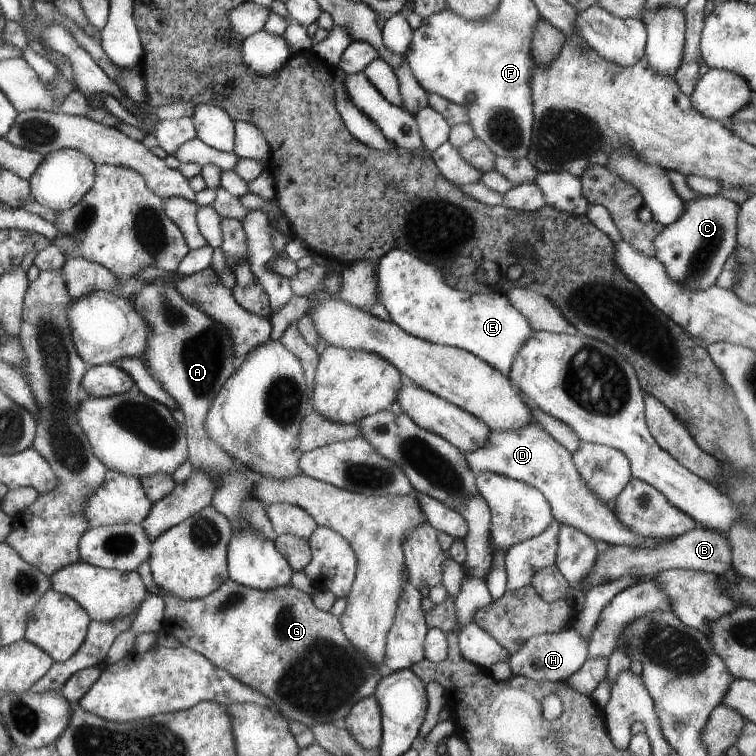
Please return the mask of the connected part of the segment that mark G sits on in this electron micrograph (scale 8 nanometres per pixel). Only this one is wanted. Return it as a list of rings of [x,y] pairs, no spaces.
[[[149,561],[142,562],[142,564],[138,566],[137,572],[140,574],[140,577],[146,586],[148,595],[154,594],[165,600],[162,629],[166,634],[171,634],[173,637],[176,637],[185,647],[189,647],[190,649],[205,655],[214,666],[228,671],[234,678],[237,678],[242,682],[242,684],[267,696],[275,705],[274,708],[276,708],[276,710],[278,710],[278,712],[280,712],[280,714],[288,721],[298,721],[309,727],[320,723],[334,723],[336,725],[341,725],[341,722],[348,716],[350,709],[352,709],[358,701],[376,693],[377,686],[387,673],[384,668],[374,665],[361,650],[358,650],[357,647],[349,641],[349,637],[345,634],[340,618],[330,614],[330,611],[322,612],[322,610],[316,608],[316,606],[312,604],[312,598],[310,598],[308,594],[293,587],[292,584],[283,586],[280,589],[274,589],[273,591],[259,591],[258,589],[245,587],[244,585],[229,579],[224,582],[224,584],[220,585],[213,593],[210,593],[208,597],[185,601],[180,597],[163,594],[163,591],[157,587],[157,584],[153,580]]]

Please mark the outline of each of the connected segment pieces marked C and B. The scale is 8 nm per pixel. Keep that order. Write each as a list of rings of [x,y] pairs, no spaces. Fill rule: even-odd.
[[[718,192],[713,195],[701,195],[696,200],[688,203],[688,209],[684,209],[681,217],[661,230],[660,236],[654,240],[656,244],[658,260],[661,260],[668,270],[668,276],[679,282],[691,291],[704,290],[717,284],[718,277],[721,276],[725,262],[737,248],[737,225],[740,221],[740,205]]]
[[[702,527],[672,537],[657,547],[610,545],[605,553],[597,552],[593,567],[581,578],[579,586],[582,592],[587,593],[595,586],[611,583],[624,575],[638,574],[652,578],[653,575],[666,569],[692,569],[722,575],[733,566],[731,554],[731,544],[726,534]]]

